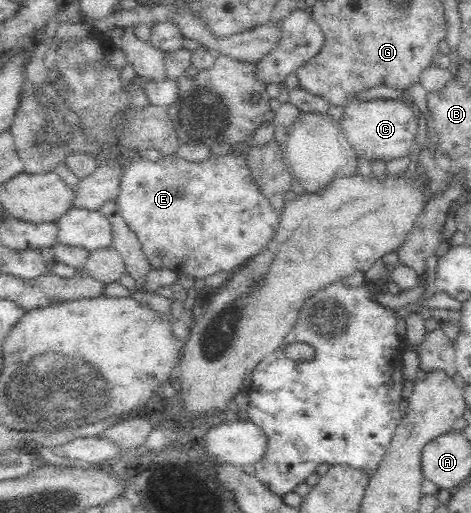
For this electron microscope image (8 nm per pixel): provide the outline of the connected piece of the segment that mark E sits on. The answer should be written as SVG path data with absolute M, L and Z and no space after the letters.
M243 152L213 153L207 160L194 163L183 160L177 154L164 155L158 161L143 156L127 158L116 201L125 222L138 236L151 269L167 268L174 273L193 276L201 283L206 276L218 272L232 273L269 244L279 228L280 216L251 181L244 157Z

